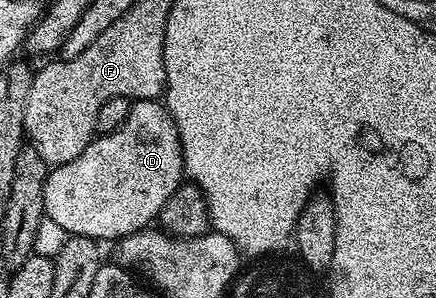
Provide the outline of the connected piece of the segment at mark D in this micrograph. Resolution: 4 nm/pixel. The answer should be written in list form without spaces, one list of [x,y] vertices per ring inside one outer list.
[[[161,100],[135,101],[120,128],[95,136],[72,163],[55,165],[47,172],[42,200],[45,220],[55,221],[66,235],[90,237],[99,243],[118,243],[126,236],[145,230],[151,224],[149,221],[161,214],[164,203],[172,199],[183,181],[182,144],[174,116]]]

